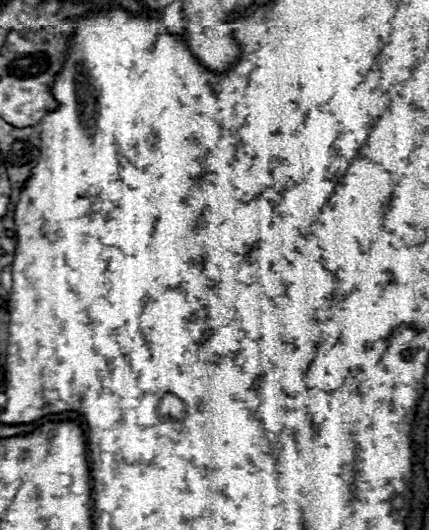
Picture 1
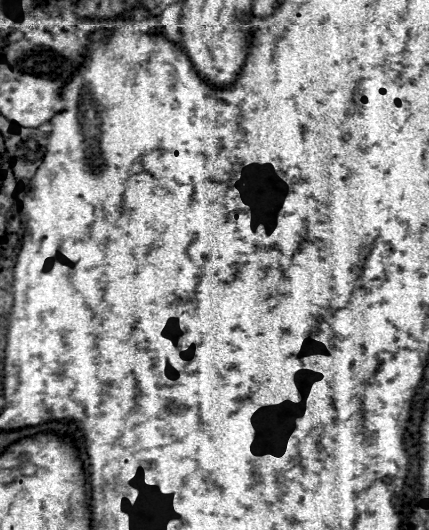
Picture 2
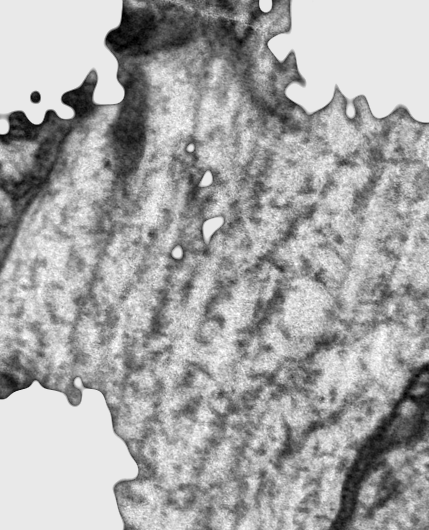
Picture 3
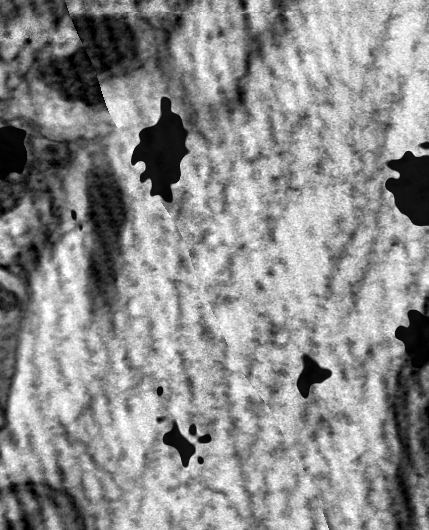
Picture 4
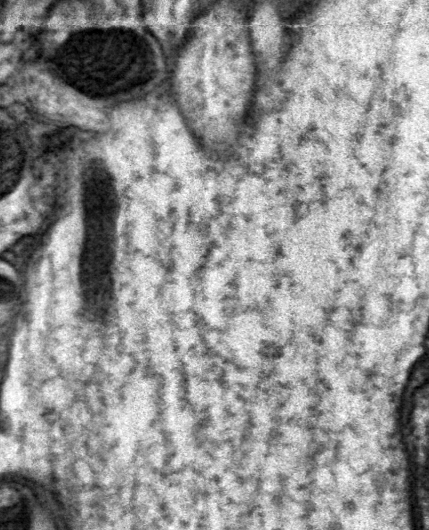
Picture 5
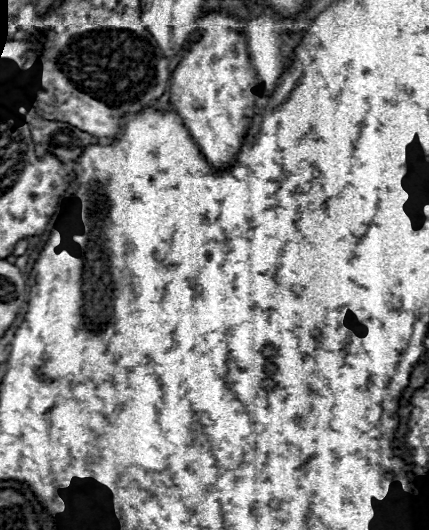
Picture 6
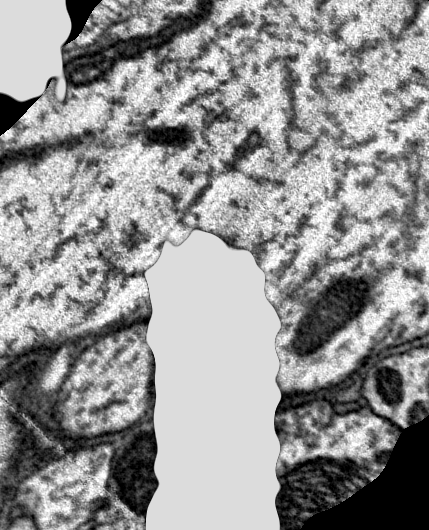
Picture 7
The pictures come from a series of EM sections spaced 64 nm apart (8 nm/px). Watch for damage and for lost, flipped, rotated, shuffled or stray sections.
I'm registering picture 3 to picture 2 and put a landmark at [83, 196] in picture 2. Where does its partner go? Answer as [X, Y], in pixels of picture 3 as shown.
[108, 161]

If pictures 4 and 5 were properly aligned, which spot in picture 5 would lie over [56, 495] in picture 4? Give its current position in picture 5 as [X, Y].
[49, 482]

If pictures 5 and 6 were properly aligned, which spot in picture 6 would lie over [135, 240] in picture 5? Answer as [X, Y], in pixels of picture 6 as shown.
[135, 240]

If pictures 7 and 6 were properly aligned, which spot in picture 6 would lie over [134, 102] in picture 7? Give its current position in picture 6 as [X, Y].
[383, 334]

